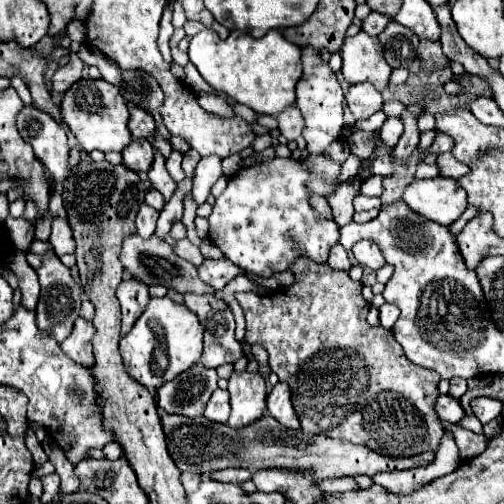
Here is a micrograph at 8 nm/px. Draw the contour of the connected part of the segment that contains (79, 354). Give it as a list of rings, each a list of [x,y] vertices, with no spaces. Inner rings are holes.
[[[77,319],[73,333],[59,343],[59,347],[79,365],[83,367],[91,367],[91,363],[95,363],[93,351],[91,351],[91,339],[95,335],[95,327],[93,323],[85,321],[85,319]]]

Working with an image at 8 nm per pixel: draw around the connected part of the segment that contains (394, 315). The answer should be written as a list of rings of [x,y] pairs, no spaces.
[[[385,303],[385,305],[381,305],[379,311],[381,311],[381,315],[379,315],[381,325],[385,329],[391,329],[395,325],[395,321],[399,319],[399,307],[397,305],[391,305],[391,303]]]

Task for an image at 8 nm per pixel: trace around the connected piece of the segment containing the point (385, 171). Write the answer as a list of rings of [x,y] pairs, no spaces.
[[[381,155],[381,157],[377,157],[377,159],[373,161],[373,171],[375,171],[375,175],[383,175],[383,177],[391,175],[391,173],[393,173],[391,157],[389,157],[389,155]]]

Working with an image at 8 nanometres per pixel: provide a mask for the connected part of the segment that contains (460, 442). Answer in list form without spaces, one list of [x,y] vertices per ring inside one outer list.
[[[441,421],[441,423],[445,428],[451,429],[455,433],[455,441],[457,441],[457,447],[459,447],[459,457],[463,461],[471,459],[471,457],[477,457],[479,453],[485,451],[485,447],[487,447],[487,437],[485,435],[477,435],[473,431],[455,427],[455,425],[445,421]]]

